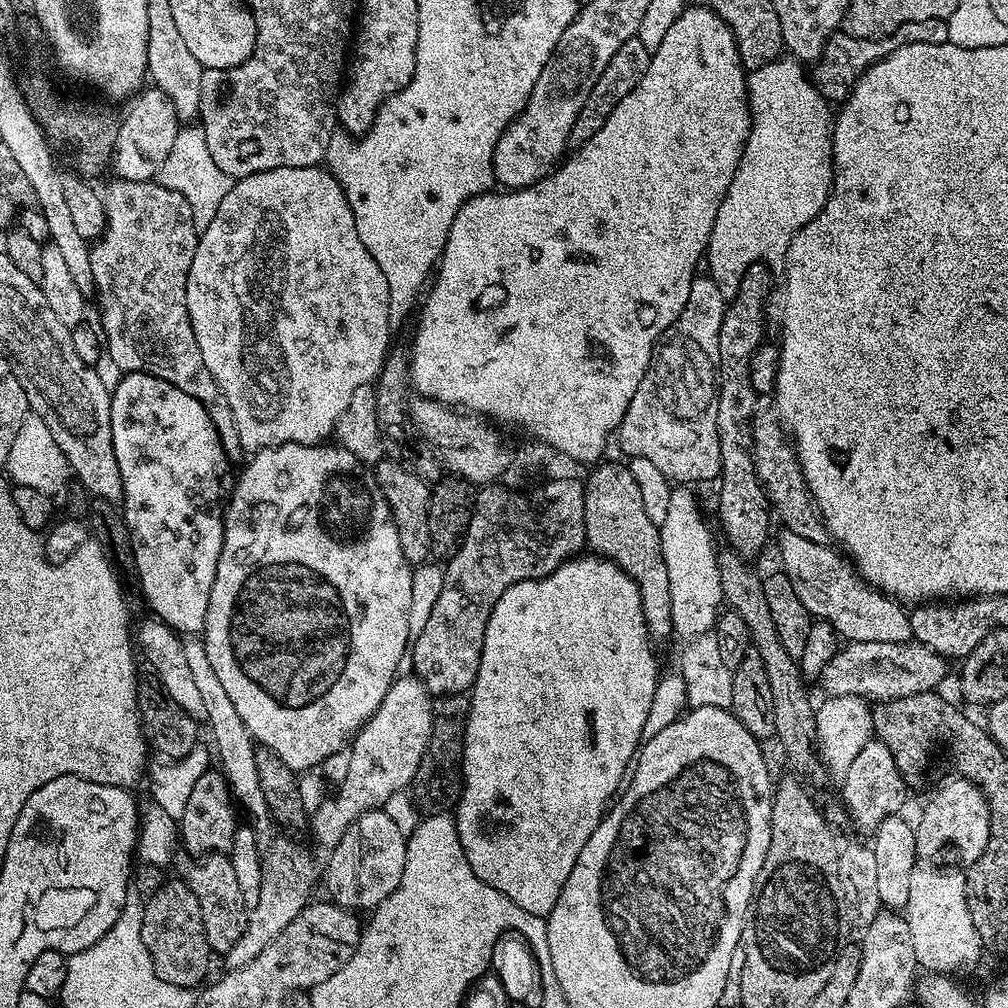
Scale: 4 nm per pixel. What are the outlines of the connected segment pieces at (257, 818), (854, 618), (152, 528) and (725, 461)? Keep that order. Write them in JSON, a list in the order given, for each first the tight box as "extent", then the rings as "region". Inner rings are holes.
[{"extent":[184,638,270,834],"region":[[[188,638],[184,640],[184,657],[186,666],[194,674],[194,682],[202,694],[204,703],[203,719],[208,720],[208,728],[212,731],[212,740],[216,743],[216,756],[220,759],[219,767],[224,778],[228,781],[230,791],[238,801],[239,807],[252,815],[251,827],[257,833],[263,834],[270,825],[266,798],[262,798],[262,786],[258,783],[258,766],[254,766],[254,754],[258,747],[251,734],[246,730],[242,718],[238,718],[238,710],[234,710],[234,702],[226,694],[222,682],[218,682],[218,674],[210,670],[210,658],[206,654],[206,646],[203,639]]]},{"extent":[776,530,912,644],"region":[[[787,530],[781,533],[776,540],[776,548],[780,551],[779,567],[790,578],[802,606],[806,606],[813,618],[830,622],[837,637],[848,642],[857,640],[906,644],[912,640],[912,627],[905,605],[864,583],[860,573],[835,547],[810,542]]]},{"extent":[110,372,234,634],"region":[[[129,372],[119,377],[116,388],[111,389],[112,401],[110,402],[110,430],[114,434],[114,456],[118,458],[118,468],[122,470],[122,511],[124,521],[128,527],[128,537],[132,539],[132,553],[134,566],[138,577],[138,588],[144,591],[148,604],[152,607],[151,615],[168,624],[177,634],[200,634],[204,631],[206,614],[210,606],[210,590],[214,586],[214,574],[218,570],[218,558],[222,554],[224,541],[224,509],[226,501],[234,487],[234,472],[231,472],[230,461],[222,442],[218,438],[218,430],[214,426],[212,416],[206,414],[202,402],[198,398],[190,398],[186,390],[178,390],[170,382],[145,372]]]},{"extent":[716,262,771,558],"region":[[[761,262],[759,264],[752,264],[750,270],[746,270],[746,274],[740,283],[740,289],[737,290],[734,299],[727,301],[724,317],[722,318],[722,330],[718,334],[718,350],[720,351],[720,363],[718,365],[718,395],[716,398],[716,421],[718,422],[718,446],[722,454],[722,466],[720,467],[720,475],[718,485],[720,484],[720,501],[716,504],[716,512],[720,515],[720,528],[724,531],[724,536],[728,539],[727,547],[733,552],[737,552],[739,556],[745,558],[752,558],[756,556],[764,548],[764,543],[768,540],[768,512],[770,516],[770,505],[768,502],[768,495],[764,493],[764,485],[760,483],[759,478],[756,477],[754,470],[754,462],[752,461],[751,446],[752,446],[752,425],[754,423],[754,413],[758,407],[758,395],[755,389],[751,386],[751,366],[750,363],[757,355],[756,336],[760,336],[760,296],[764,296],[764,284],[768,284],[768,277],[771,276],[771,271],[767,263]]]}]

